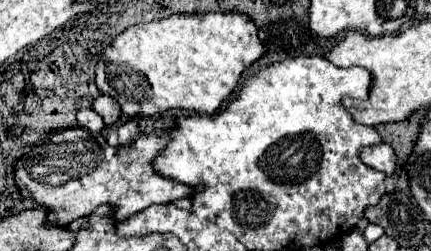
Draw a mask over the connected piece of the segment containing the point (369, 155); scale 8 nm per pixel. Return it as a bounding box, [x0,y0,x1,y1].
[359,142,395,174]

